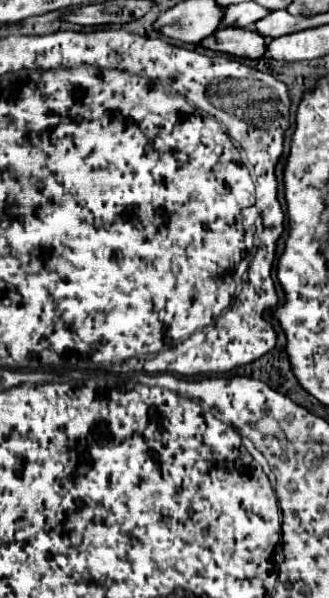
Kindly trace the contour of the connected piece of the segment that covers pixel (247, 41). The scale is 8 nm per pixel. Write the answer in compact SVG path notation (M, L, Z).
M219 27L211 37L201 41L201 47L237 55L241 59L259 59L267 49L267 41L257 31L239 27Z

